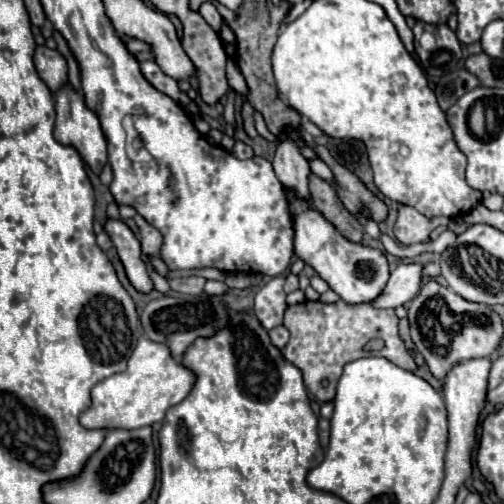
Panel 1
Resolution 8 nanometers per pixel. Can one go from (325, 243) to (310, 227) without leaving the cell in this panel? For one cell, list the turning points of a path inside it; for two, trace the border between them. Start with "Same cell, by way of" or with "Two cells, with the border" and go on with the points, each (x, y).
Same cell, by way of (319, 236)

